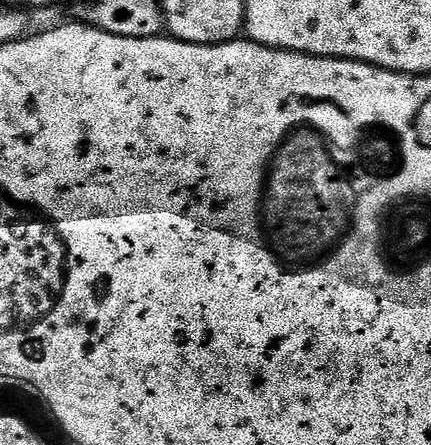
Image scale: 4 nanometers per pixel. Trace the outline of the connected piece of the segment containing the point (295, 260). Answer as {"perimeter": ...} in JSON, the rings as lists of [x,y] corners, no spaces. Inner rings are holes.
{"perimeter":[[[297,131],[276,149],[266,173],[266,191],[262,196],[266,240],[271,251],[281,261],[289,260],[292,266],[308,266],[327,257],[345,239],[354,220],[358,192],[340,173],[327,146],[325,137],[315,131]]]}

